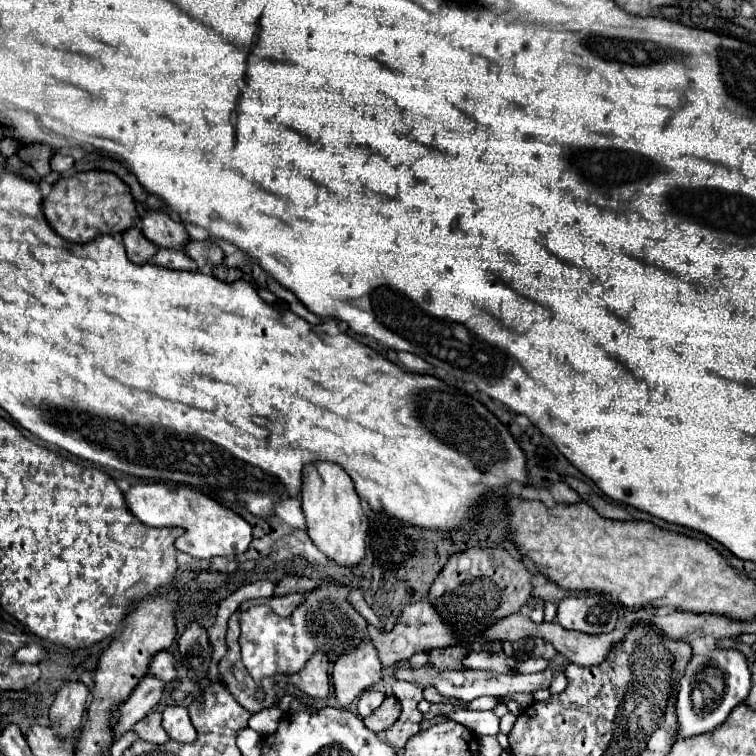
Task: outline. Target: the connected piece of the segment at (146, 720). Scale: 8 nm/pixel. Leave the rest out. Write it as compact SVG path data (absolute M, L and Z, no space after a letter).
M150 712L144 716L136 726L132 726L132 732L138 734L140 740L152 742L152 744L164 744L168 742L168 734L162 728L162 714L160 712Z

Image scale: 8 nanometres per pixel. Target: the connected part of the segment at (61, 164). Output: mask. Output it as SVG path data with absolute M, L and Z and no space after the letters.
M54 154L52 160L50 160L50 166L54 172L60 172L60 174L68 174L74 170L74 158L68 154L68 156L62 156L62 154Z

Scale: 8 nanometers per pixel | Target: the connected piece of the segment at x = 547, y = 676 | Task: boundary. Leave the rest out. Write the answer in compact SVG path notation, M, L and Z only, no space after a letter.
M400 662L392 670L392 676L396 680L416 682L416 686L420 686L420 688L434 686L438 690L438 694L444 696L444 698L458 698L460 702L472 702L474 698L480 698L480 696L500 696L500 698L504 698L504 696L514 694L514 692L534 692L534 690L540 690L540 688L548 688L556 668L564 668L564 666L550 666L548 670L536 672L536 674L520 674L520 672L498 674L498 672L484 672L484 670L436 670L434 666L410 668L410 666L404 666Z

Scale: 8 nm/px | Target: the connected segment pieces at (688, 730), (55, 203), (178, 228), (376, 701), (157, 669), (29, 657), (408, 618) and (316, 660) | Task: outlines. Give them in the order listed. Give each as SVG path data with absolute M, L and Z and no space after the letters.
M714 648L708 654L694 654L680 680L680 692L676 700L680 724L678 738L688 738L718 728L728 718L732 708L748 698L750 686L750 668L742 652Z
M102 170L74 172L70 176L60 176L58 182L52 186L50 194L44 196L42 212L56 234L60 234L68 242L78 242L78 244L90 242L102 234L110 236L122 234L138 218L136 204L128 186L116 174Z
M152 210L146 212L146 216L142 216L142 232L148 240L152 240L156 246L162 248L182 250L188 240L184 224L172 220L168 214L160 210Z
M366 690L366 692L362 692L360 700L358 700L358 714L362 718L370 716L384 702L384 698L386 696L382 692L378 692L378 690Z
M158 652L152 662L150 662L150 672L154 676L158 676L160 680L164 678L164 682L172 682L178 678L178 670L176 670L176 660L170 652Z
M30 644L30 646L24 646L22 650L16 652L16 662L22 662L22 664L38 664L42 658L46 658L48 652L36 644Z
M420 600L420 602L414 602L414 604L404 606L402 612L400 612L400 616L398 616L398 622L396 622L394 630L388 632L388 634L382 634L378 628L374 628L372 624L368 624L368 636L370 636L372 644L378 650L380 662L386 668L394 666L398 660L410 658L418 650L446 648L446 646L454 646L456 642L460 642L460 636L450 628L448 622L444 622L444 618L436 610L436 606L432 606L428 600Z
M318 650L316 654L312 654L312 660L304 664L304 670L290 676L290 682L302 692L310 694L312 698L328 696L330 692L328 654L324 654L324 650Z

